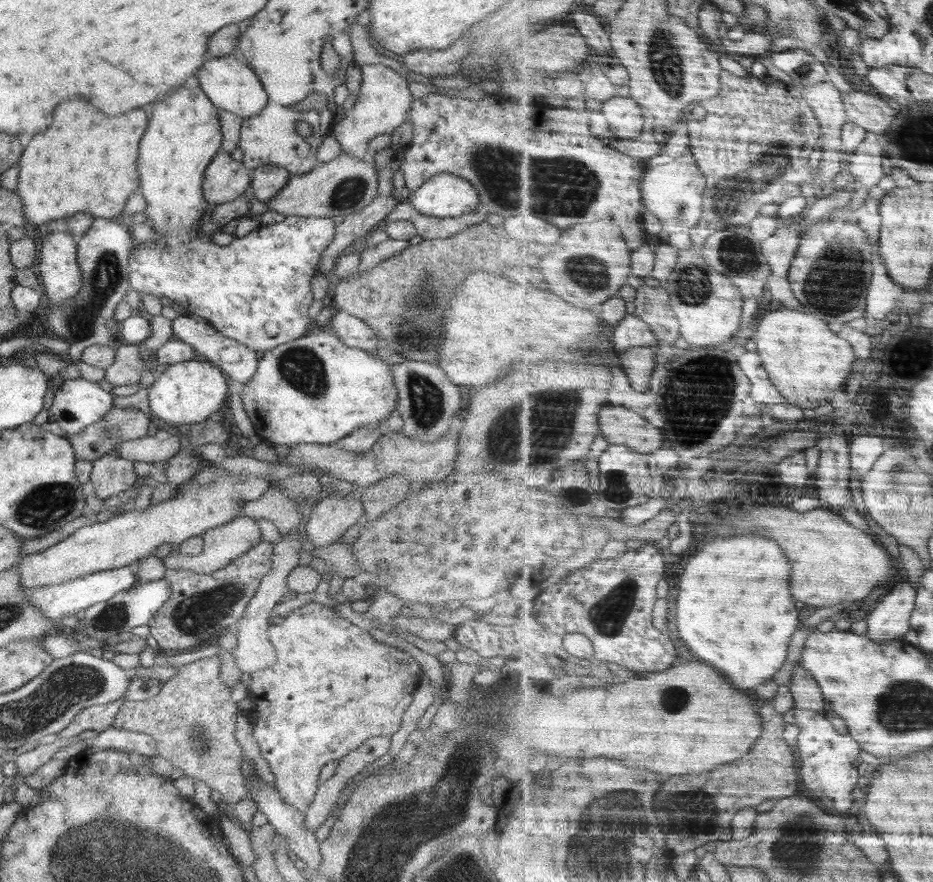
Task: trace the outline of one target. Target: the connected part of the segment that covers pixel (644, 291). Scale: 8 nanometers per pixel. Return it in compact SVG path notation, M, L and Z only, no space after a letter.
M644 285L637 289L637 298L634 301L636 314L652 326L660 342L658 347L673 345L678 338L683 337L682 324L670 299L672 296L662 287Z

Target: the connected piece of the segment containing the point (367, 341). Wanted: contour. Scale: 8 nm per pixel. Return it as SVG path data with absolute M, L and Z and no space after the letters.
M335 308L330 326L345 346L358 348L377 356L377 349L380 347L378 336L360 318Z

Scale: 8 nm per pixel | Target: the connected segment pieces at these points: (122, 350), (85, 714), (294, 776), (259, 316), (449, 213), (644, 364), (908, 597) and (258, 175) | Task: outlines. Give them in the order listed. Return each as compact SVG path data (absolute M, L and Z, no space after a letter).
M122 343L115 349L115 360L104 372L104 380L114 386L128 386L141 382L143 361L136 345Z
M120 702L88 706L80 710L78 714L73 717L68 727L56 733L57 740L62 738L71 739L73 736L79 735L86 730L93 730L98 733L108 730L112 727L115 715L120 712L121 708L122 704Z
M313 600L309 604L292 610L290 614L282 618L281 624L270 624L268 627L268 638L270 638L272 646L276 649L276 664L272 664L269 670L258 670L258 672L252 672L251 674L250 680L252 680L253 694L251 697L254 700L254 711L249 715L249 718L256 727L252 734L256 738L258 747L260 747L262 757L268 762L276 777L277 781L274 787L280 792L280 796L282 796L286 804L290 804L296 812L304 814L315 798L319 787L318 776L320 776L320 770L323 766L335 759L342 759L352 750L359 748L370 737L392 736L392 734L398 731L401 727L403 715L406 713L408 706L413 702L413 693L423 671L408 652L404 652L404 650L387 643L379 643L368 631L355 626L353 622L340 616L339 613L334 611L333 606L326 606Z
M181 86L164 102L158 102L158 106L154 108L148 128L140 140L138 176L139 189L146 202L143 213L160 238L149 247L147 244L140 244L132 248L127 257L128 283L130 289L139 292L141 296L166 296L181 306L186 314L196 314L208 320L212 328L227 338L244 344L254 352L266 353L311 331L313 319L308 315L308 308L313 301L311 281L313 276L320 272L322 252L334 241L338 220L285 216L285 220L280 224L259 226L248 236L237 239L236 244L215 244L208 234L201 234L200 230L212 210L212 206L204 199L202 182L204 170L208 168L216 153L221 152L221 142L218 108L208 100L200 87Z
M438 173L411 193L409 203L422 215L457 218L480 208L478 193L466 179Z
M639 347L620 354L627 380L640 392L650 390L650 384L653 384L658 369L658 363L654 361L655 351L655 348Z
M904 579L888 589L888 594L867 615L867 635L874 641L902 639L913 626L912 618L917 609L917 585Z
M272 164L254 168L250 172L250 188L253 191L253 197L262 202L270 201L270 198L284 188L284 184L288 182L291 175L285 168Z

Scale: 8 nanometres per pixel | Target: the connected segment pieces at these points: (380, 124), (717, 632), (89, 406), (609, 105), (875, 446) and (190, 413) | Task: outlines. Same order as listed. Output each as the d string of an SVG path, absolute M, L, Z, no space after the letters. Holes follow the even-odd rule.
M364 64L361 73L363 79L356 103L345 112L341 122L333 124L332 134L340 143L341 152L350 153L350 156L358 159L367 159L367 143L380 134L391 134L407 120L414 98L406 78L385 64Z
M736 536L718 538L704 552L690 557L690 566L681 576L683 579L677 598L677 626L681 640L686 640L690 650L702 660L712 662L720 672L724 672L740 688L760 688L768 684L788 662L790 642L794 632L801 626L798 604L794 602L790 590L792 564L778 542L756 536ZM735 592L740 592L740 602L735 606Z
M76 374L64 379L55 392L52 406L49 409L42 409L33 420L34 426L38 426L40 430L52 432L56 436L68 439L70 436L80 434L84 428L90 424L100 422L106 412L112 409L112 394L100 387L97 382L83 379Z
M620 95L603 103L602 112L609 121L610 127L620 138L638 138L644 132L646 125L646 108L638 104L634 96L622 97Z
M860 436L853 440L851 446L853 470L862 477L870 474L878 459L889 449L884 444L886 442L880 436Z
M186 360L163 367L149 386L149 407L160 420L168 424L202 423L228 402L228 376L210 361Z

